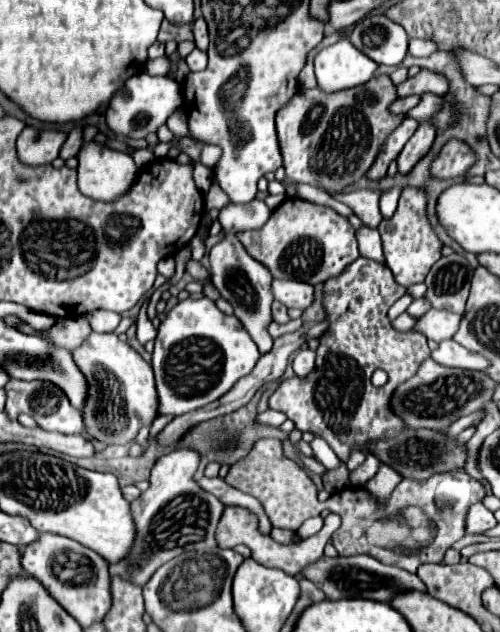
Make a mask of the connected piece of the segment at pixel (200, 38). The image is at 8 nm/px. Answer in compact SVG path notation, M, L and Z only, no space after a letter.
M198 18L198 20L194 22L192 32L194 32L196 48L198 48L198 50L206 50L206 48L208 48L208 28L206 28L204 18Z

